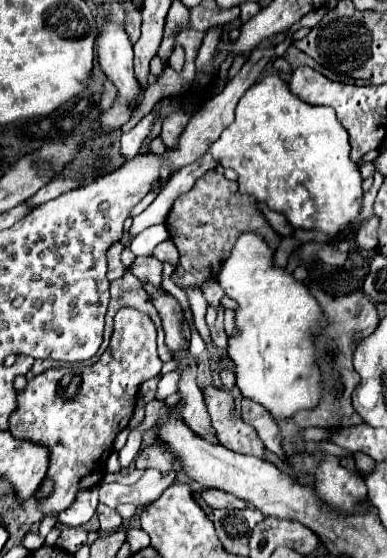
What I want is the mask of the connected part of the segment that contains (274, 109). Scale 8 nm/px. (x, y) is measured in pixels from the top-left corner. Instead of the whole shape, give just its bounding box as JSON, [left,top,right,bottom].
[128,75,362,237]

